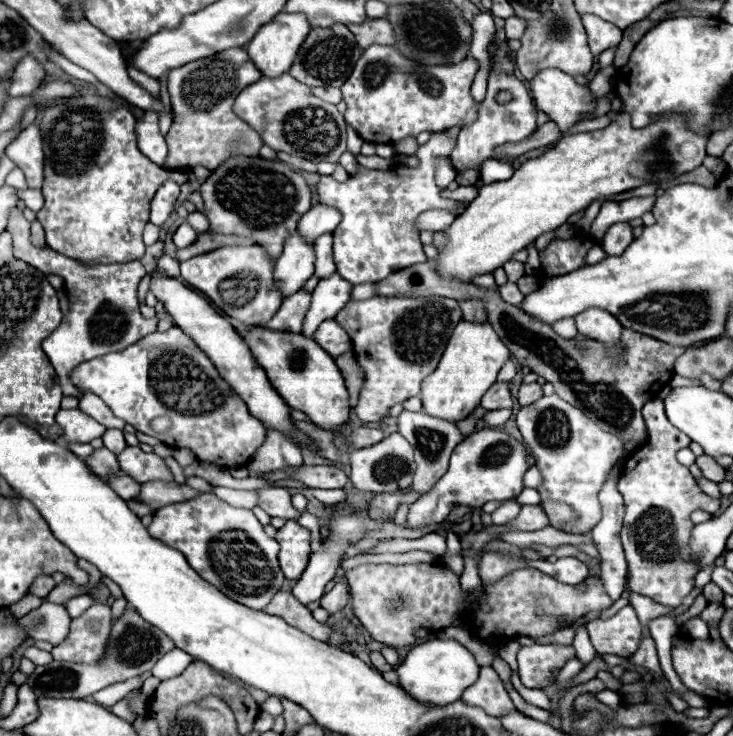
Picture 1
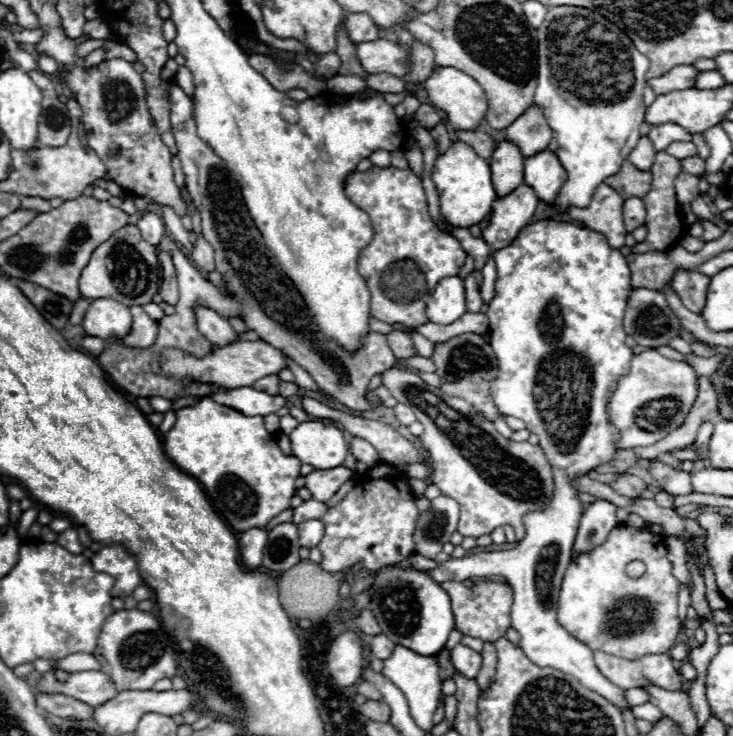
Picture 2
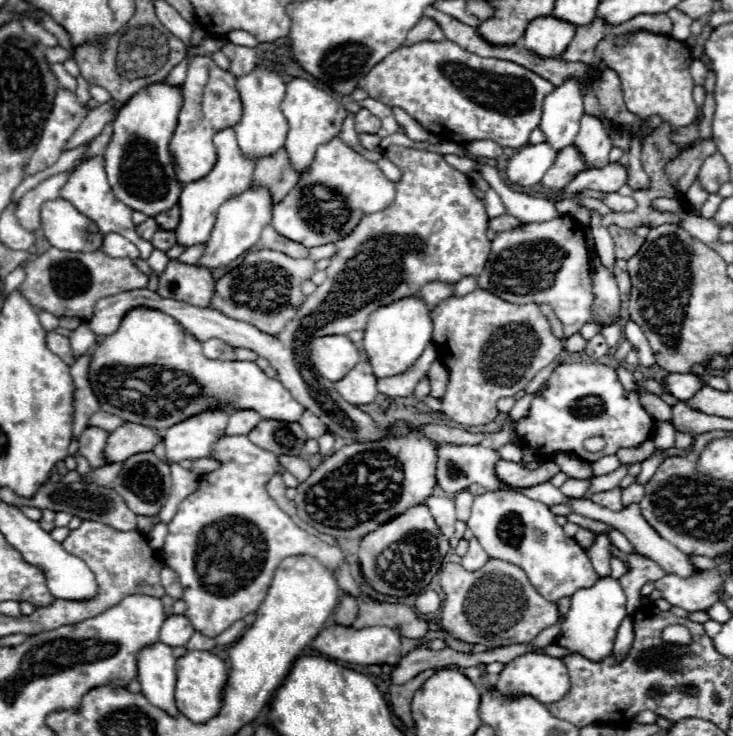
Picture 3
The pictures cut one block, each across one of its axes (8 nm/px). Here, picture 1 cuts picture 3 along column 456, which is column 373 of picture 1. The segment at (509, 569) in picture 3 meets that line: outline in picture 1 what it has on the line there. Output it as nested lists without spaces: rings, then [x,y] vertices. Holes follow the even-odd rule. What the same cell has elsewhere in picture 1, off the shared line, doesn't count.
[[[414,562],[414,564],[362,564],[350,572],[346,572],[350,602],[354,616],[362,622],[366,632],[382,644],[392,648],[412,646],[416,642],[416,630],[442,630],[454,626],[460,616],[462,626],[472,630],[482,642],[502,646],[510,642],[514,636],[546,636],[560,628],[572,626],[580,616],[596,610],[606,610],[612,606],[612,600],[600,586],[598,578],[590,578],[590,588],[586,592],[578,592],[574,586],[560,584],[552,576],[542,574],[536,568],[518,568],[492,584],[482,584],[476,592],[464,592],[460,588],[460,576],[454,574],[442,562]]]

